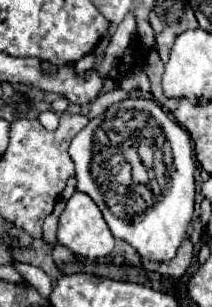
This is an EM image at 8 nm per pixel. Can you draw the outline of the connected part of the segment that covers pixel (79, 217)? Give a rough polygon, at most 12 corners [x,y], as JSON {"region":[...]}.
{"region":[[88,194],[60,214],[58,242],[86,260],[112,254],[114,236]]}

